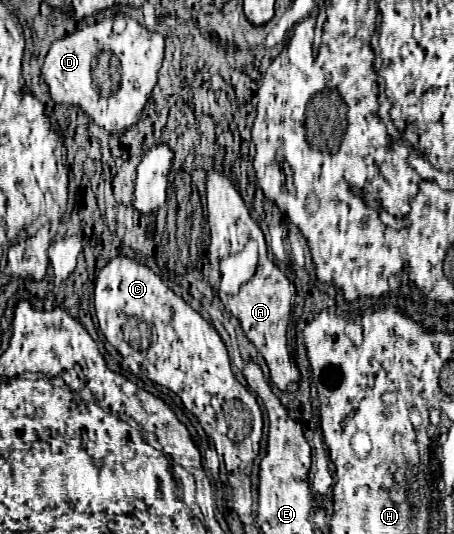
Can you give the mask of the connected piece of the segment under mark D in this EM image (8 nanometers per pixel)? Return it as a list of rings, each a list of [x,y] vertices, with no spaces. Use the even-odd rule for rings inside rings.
[[[124,16],[124,30],[114,34],[112,18],[108,18],[108,20],[96,22],[96,24],[92,24],[92,26],[84,26],[84,28],[80,28],[80,30],[68,34],[68,36],[56,40],[56,42],[50,46],[48,54],[46,54],[46,60],[44,60],[44,66],[42,66],[42,76],[44,76],[44,80],[46,80],[48,88],[50,88],[50,96],[52,96],[52,100],[54,100],[56,104],[76,104],[76,106],[80,106],[88,116],[92,116],[98,126],[102,126],[102,128],[106,128],[108,132],[114,132],[114,134],[116,134],[116,132],[122,132],[122,130],[126,130],[128,126],[132,126],[132,124],[138,122],[138,114],[140,114],[140,110],[144,108],[144,104],[146,104],[146,100],[148,100],[152,88],[156,86],[156,80],[158,80],[156,74],[158,74],[158,70],[160,70],[162,58],[164,58],[164,38],[162,38],[158,32],[150,32],[150,30],[148,30],[146,26],[142,26],[138,20],[134,20],[134,18],[130,18],[130,16]],[[100,50],[110,50],[112,58],[110,58],[108,62],[102,60],[102,64],[98,64],[96,56],[98,56]],[[110,72],[114,72],[116,76],[122,74],[122,76],[120,76],[120,82],[118,82],[118,80],[106,80],[108,76],[112,76]]]

